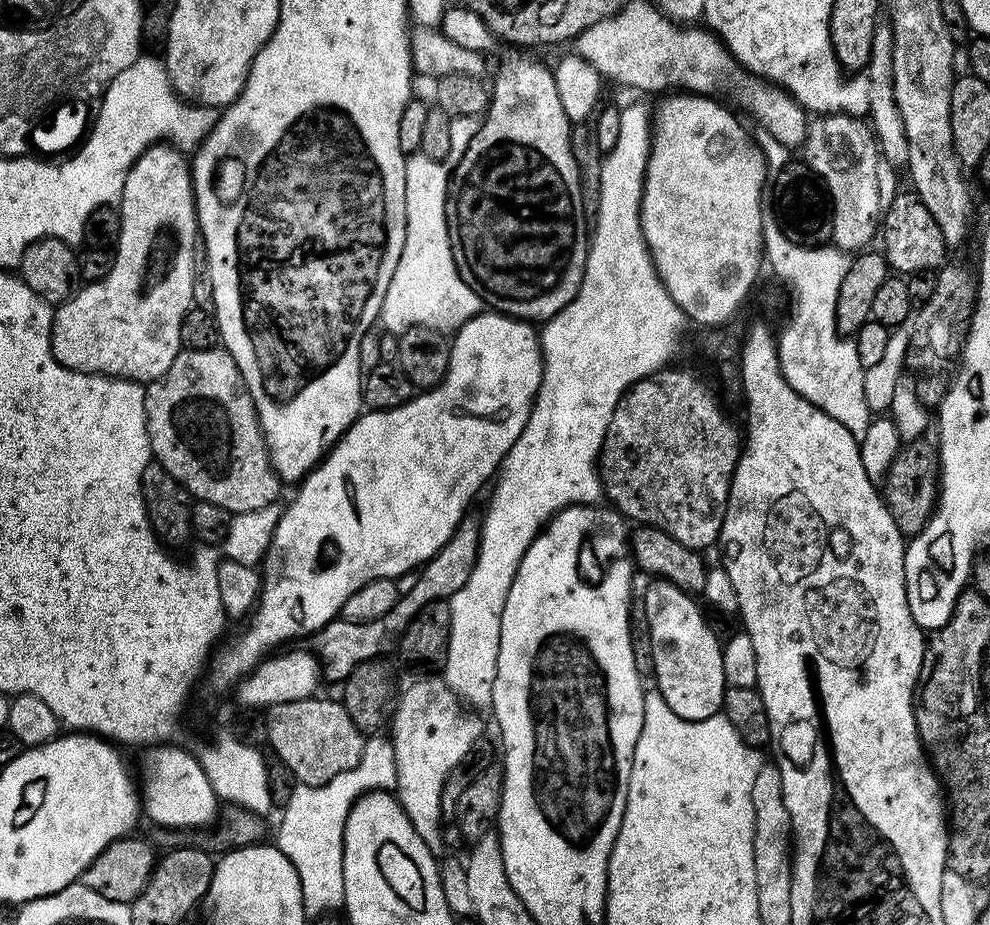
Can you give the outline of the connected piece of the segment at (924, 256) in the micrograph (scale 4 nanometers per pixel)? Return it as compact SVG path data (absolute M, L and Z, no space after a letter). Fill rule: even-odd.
M897 191L892 203L887 205L882 216L882 251L888 260L888 267L893 273L928 272L939 269L945 263L946 245L942 238L942 230L938 230L938 222L934 222L934 214L926 210L915 191ZM932 268L932 269L931 269Z

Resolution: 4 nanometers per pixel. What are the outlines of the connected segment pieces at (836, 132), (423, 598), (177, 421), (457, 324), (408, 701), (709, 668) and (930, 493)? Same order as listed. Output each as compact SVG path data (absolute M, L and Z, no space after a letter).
M824 114L807 125L802 145L803 161L824 181L832 205L832 239L839 250L854 254L863 251L880 224L881 202L879 145L869 125L861 117Z
M471 518L461 520L456 527L456 532L443 544L427 564L418 571L418 583L410 590L400 594L398 602L373 620L346 620L337 618L329 622L325 628L315 633L316 652L318 663L322 669L322 676L325 681L337 680L343 682L348 679L353 670L362 662L387 657L388 651L397 647L400 635L410 626L412 619L419 614L428 604L435 600L447 601L462 586L466 586L466 578L470 578L470 570L474 570L474 562L478 558L480 549L481 525L476 524Z
M222 346L207 348L206 350L194 350L193 352L187 350L180 351L174 358L172 365L166 370L166 374L162 374L157 380L151 381L151 383L147 385L145 390L144 415L146 416L148 437L150 438L150 446L152 447L152 455L155 463L162 465L162 467L185 488L189 497L195 498L196 500L214 502L214 506L222 506L222 510L233 514L262 510L262 506L270 506L281 499L279 496L282 481L280 477L276 475L276 471L272 469L272 459L268 453L266 442L264 441L264 432L258 422L256 407L250 398L248 387L242 378L242 374L238 370L238 366L234 362L234 358Z
M423 154L409 155L404 165L406 166L406 242L402 246L402 258L398 258L394 278L390 278L390 286L382 302L379 323L384 324L385 330L393 334L405 332L414 326L436 328L439 332L448 334L461 328L463 324L480 315L482 311L480 295L470 290L462 274L458 274L458 266L454 262L454 254L450 246L448 215L446 214L450 168L445 161L435 160Z
M443 677L422 678L414 681L397 701L396 711L390 721L390 739L394 746L396 766L396 797L404 808L405 814L410 818L411 825L422 838L430 854L438 862L449 854L450 848L446 845L444 834L440 830L441 791L444 788L445 779L449 773L459 767L465 760L466 754L471 750L482 732L481 722L474 716L466 714L459 706L459 699L449 687Z
M659 578L644 592L642 607L646 610L650 642L654 646L655 691L666 698L666 706L687 720L705 720L717 715L724 707L724 675L722 644L704 621L697 601L678 586Z
M921 438L905 443L897 452L888 475L882 481L882 499L887 504L898 530L905 537L917 536L932 517L940 486L940 454Z

